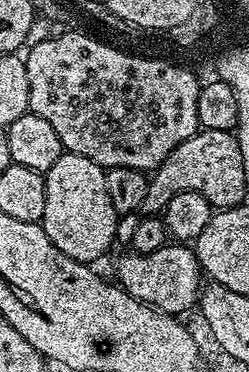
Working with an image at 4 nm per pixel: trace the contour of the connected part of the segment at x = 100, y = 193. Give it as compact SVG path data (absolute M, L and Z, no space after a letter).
M65 153L58 161L54 161L54 165L44 175L44 188L46 189L46 209L42 226L50 237L50 241L58 249L62 249L62 253L66 253L66 257L74 257L74 261L79 263L95 264L95 259L102 258L117 242L118 212L110 201L105 168L81 155Z

